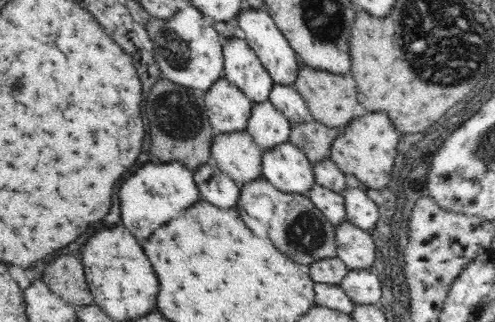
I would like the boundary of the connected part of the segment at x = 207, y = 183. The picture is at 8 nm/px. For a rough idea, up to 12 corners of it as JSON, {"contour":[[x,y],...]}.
{"contour":[[213,162],[195,168],[198,192],[216,207],[235,207],[240,187]]}

